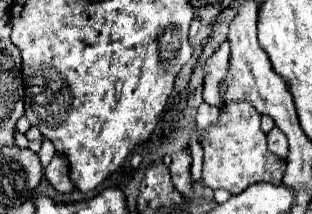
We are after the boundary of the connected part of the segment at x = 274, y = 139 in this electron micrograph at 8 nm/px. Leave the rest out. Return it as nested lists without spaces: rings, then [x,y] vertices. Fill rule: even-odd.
[[[277,126],[267,134],[267,142],[269,142],[269,150],[275,156],[279,156],[279,158],[287,156],[287,136]]]

